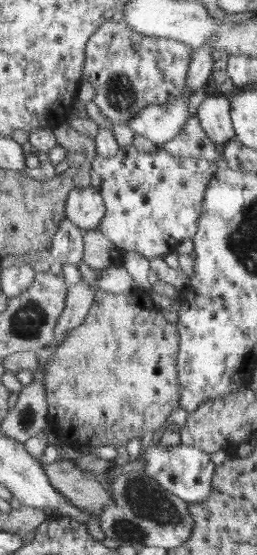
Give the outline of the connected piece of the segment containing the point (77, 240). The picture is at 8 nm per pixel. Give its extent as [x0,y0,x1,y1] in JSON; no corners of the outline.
[51,218,84,265]

